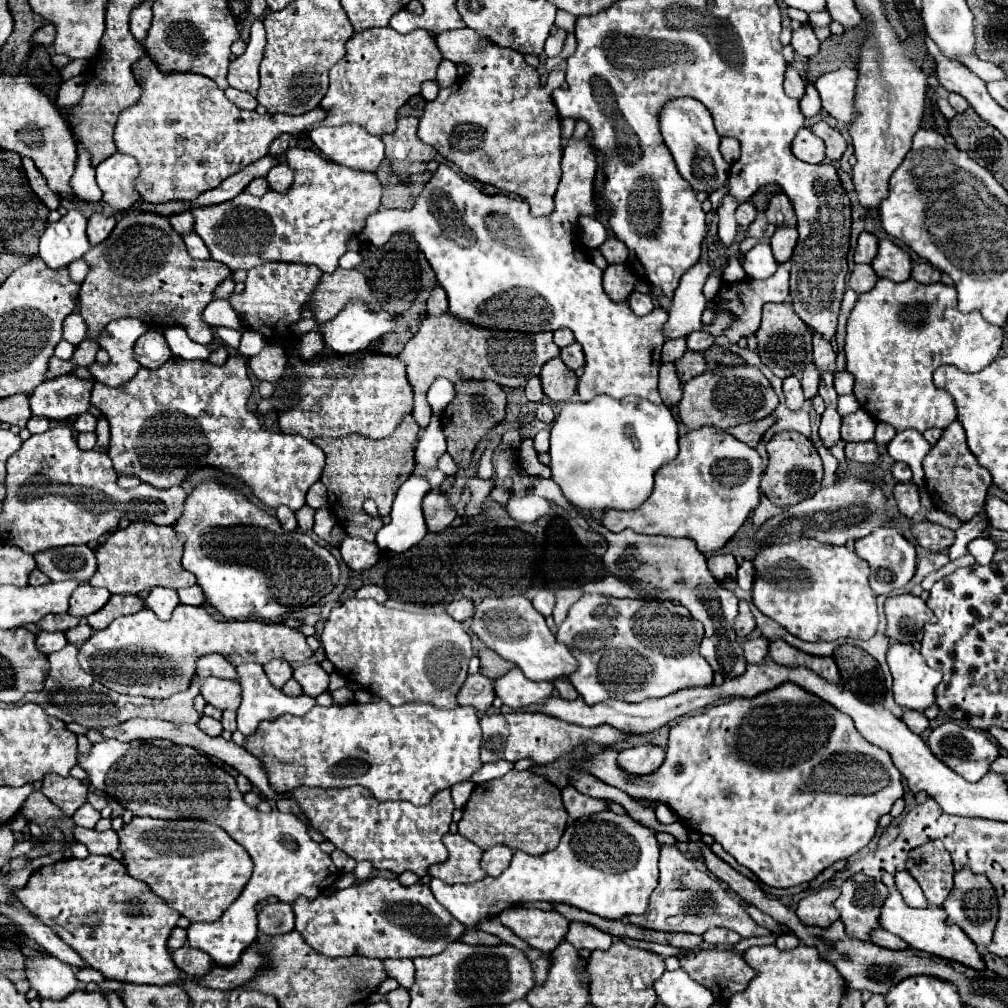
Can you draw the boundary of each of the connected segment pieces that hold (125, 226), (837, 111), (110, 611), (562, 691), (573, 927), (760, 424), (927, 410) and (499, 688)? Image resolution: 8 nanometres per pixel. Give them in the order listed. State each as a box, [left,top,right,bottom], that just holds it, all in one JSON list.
[[79,208,231,342],[815,66,859,124],[87,594,145,630],[553,678,579,700],[565,922,613,952],[725,416,773,446],[845,278,1003,432],[493,668,553,710]]

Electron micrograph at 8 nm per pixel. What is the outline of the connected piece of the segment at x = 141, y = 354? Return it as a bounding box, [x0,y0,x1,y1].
[133,330,171,370]

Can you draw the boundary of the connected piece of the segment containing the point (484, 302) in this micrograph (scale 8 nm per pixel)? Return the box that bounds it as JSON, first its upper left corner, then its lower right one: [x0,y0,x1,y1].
[359,140,665,404]

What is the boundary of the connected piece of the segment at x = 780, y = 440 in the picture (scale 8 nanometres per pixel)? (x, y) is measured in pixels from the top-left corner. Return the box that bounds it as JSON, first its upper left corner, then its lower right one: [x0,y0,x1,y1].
[761,430,823,508]

